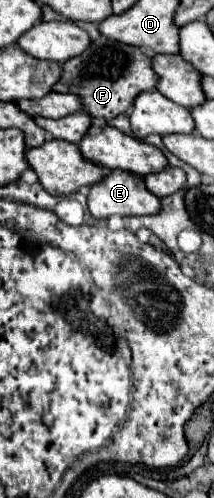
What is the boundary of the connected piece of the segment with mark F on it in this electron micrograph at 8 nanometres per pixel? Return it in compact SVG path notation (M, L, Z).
M111 40L91 44L83 54L69 58L61 68L61 78L53 86L53 92L77 94L83 110L91 118L111 120L117 114L129 112L137 94L155 88L155 72L151 72L151 58L139 48L127 44L115 44Z

